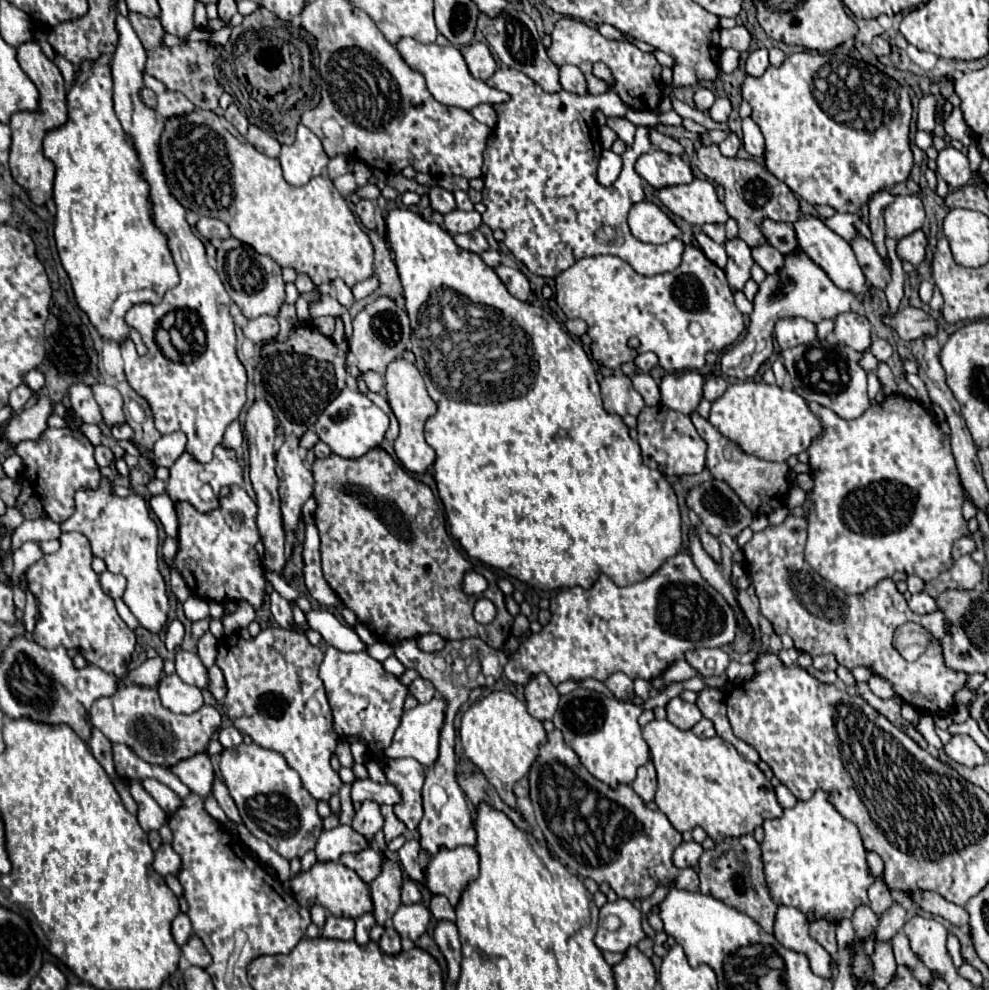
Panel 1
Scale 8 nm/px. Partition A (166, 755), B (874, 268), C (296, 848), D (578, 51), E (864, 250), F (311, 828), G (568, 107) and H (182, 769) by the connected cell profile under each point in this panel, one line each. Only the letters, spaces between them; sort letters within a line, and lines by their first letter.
A
B E
C F
D
G
H

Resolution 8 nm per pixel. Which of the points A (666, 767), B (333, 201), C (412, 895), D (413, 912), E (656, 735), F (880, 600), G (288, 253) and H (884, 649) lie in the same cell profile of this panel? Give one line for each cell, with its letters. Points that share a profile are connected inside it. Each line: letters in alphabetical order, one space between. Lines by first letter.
A E
B G
C
D
F H

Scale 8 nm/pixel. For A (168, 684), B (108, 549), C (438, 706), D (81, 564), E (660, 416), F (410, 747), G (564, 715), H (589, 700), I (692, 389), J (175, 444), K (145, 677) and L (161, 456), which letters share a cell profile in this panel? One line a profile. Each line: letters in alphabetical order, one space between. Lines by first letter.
A
B
C F
D
E
G H
I
J L
K

